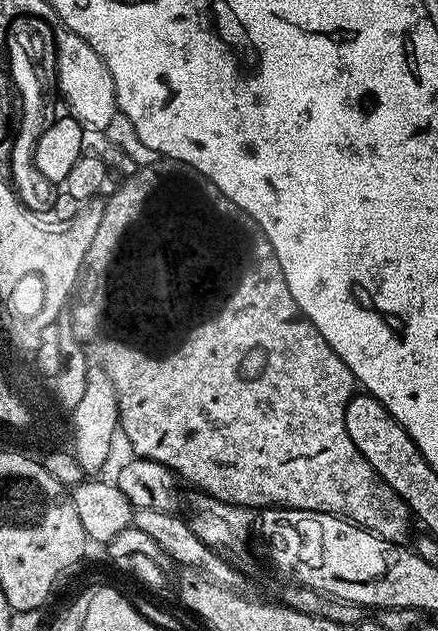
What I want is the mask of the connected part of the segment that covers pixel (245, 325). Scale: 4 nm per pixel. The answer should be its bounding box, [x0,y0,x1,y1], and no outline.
[71,159,415,542]

